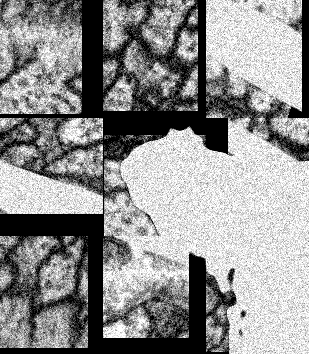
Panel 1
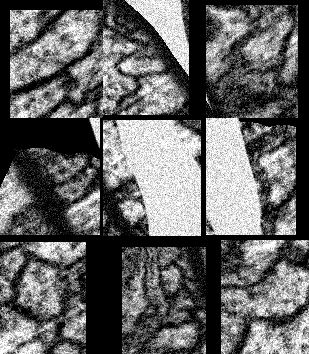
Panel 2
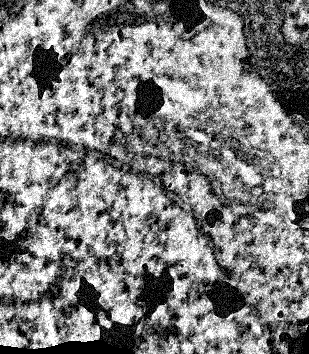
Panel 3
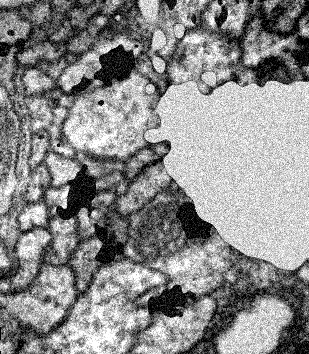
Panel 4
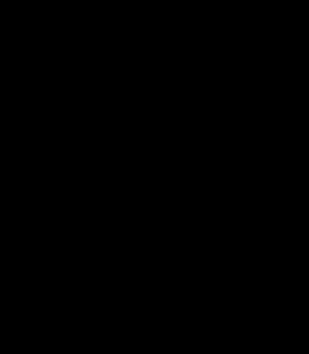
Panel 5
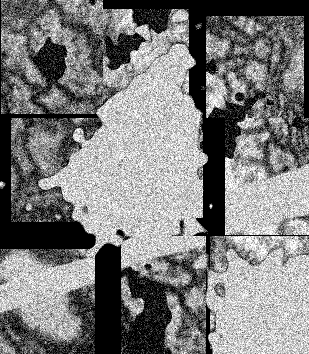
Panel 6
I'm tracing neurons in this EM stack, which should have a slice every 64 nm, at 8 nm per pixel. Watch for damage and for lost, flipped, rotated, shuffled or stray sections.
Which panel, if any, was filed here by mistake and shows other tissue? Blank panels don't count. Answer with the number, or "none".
3

